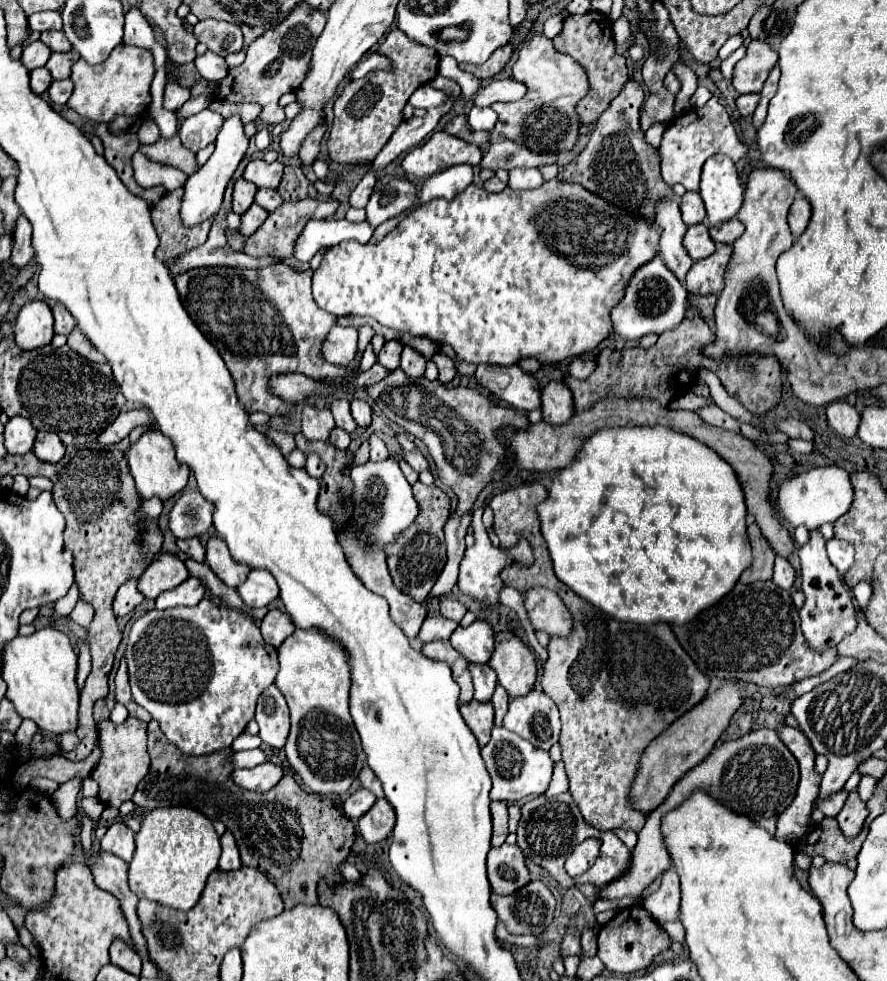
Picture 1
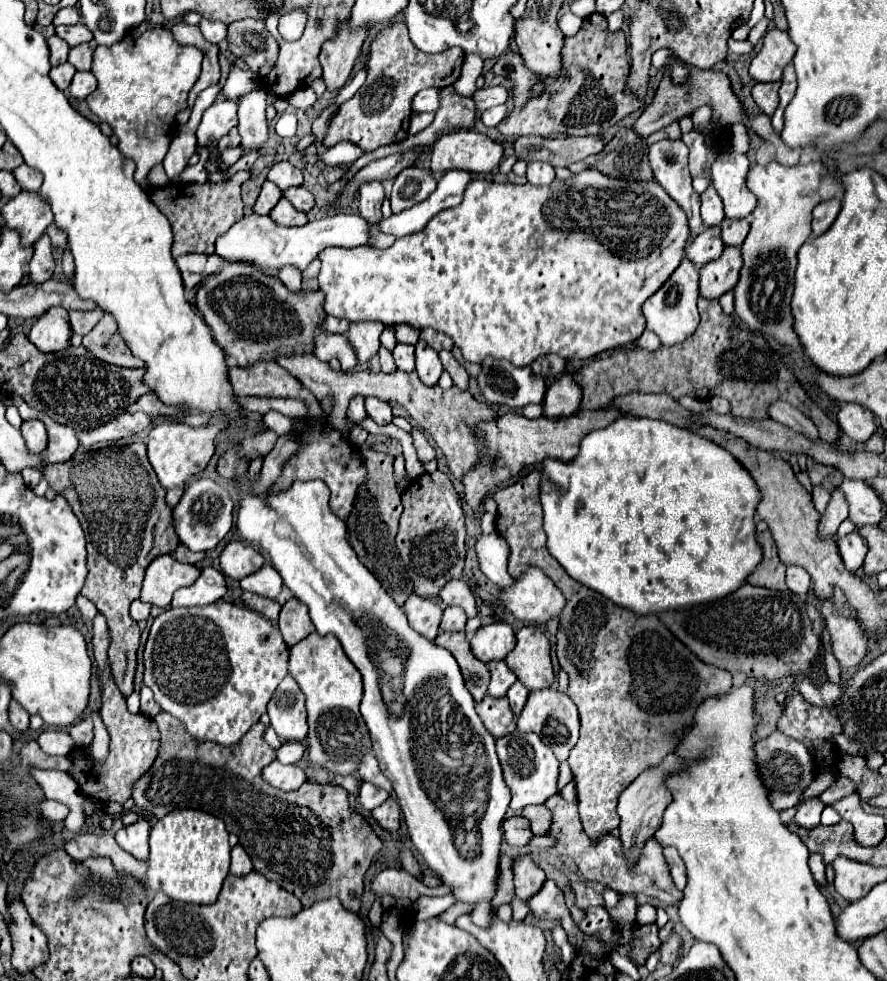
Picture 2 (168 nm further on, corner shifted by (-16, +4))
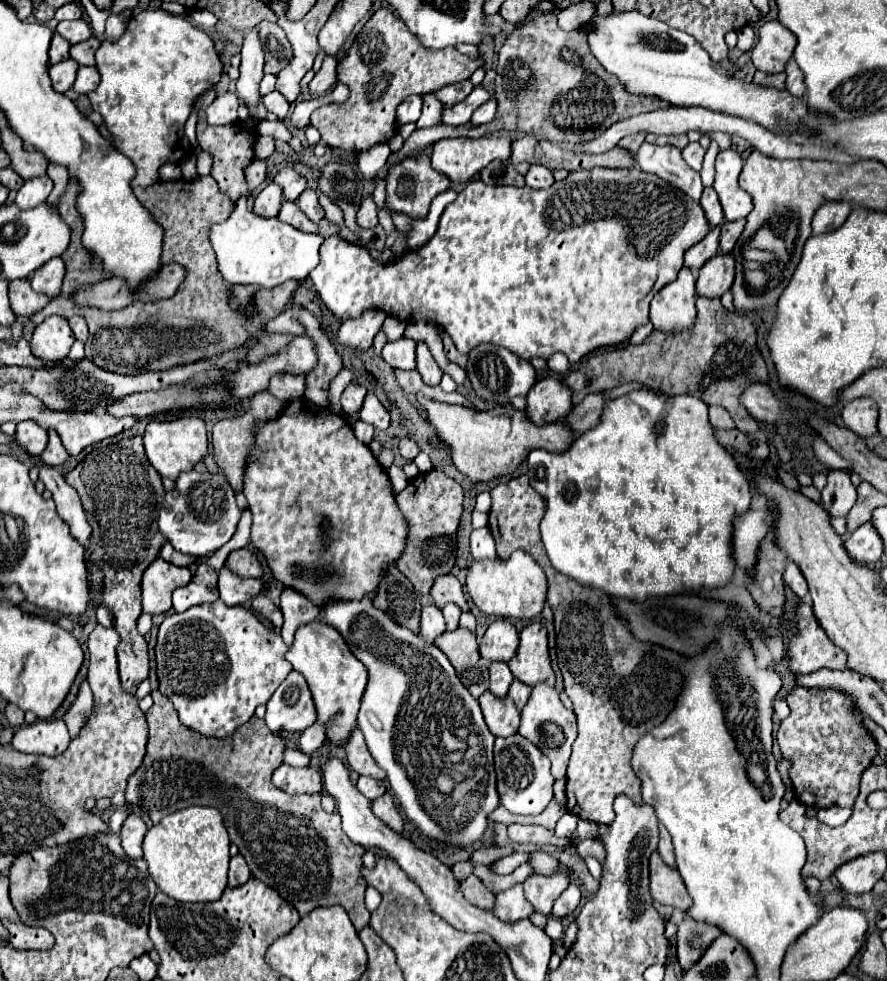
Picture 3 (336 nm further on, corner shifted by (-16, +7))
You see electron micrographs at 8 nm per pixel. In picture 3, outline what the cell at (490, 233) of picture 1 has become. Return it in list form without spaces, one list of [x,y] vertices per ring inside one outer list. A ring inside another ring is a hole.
[[[592,168],[592,170],[578,170],[570,172],[564,180],[554,182],[548,190],[532,190],[528,186],[488,186],[480,180],[470,180],[468,186],[458,194],[458,198],[446,206],[438,230],[432,236],[430,242],[426,242],[418,250],[406,250],[400,256],[394,256],[390,262],[380,262],[372,258],[368,248],[352,244],[348,240],[342,240],[340,236],[326,238],[324,246],[320,248],[320,264],[310,272],[310,280],[314,282],[316,292],[320,294],[326,308],[332,312],[332,316],[340,322],[348,318],[358,318],[364,310],[384,310],[388,316],[400,318],[402,322],[432,322],[442,326],[450,338],[454,340],[456,348],[462,354],[470,354],[480,344],[496,344],[502,348],[508,348],[516,356],[524,360],[532,358],[550,358],[556,352],[562,352],[568,356],[570,362],[582,360],[586,354],[590,354],[596,348],[612,346],[630,340],[634,330],[638,326],[644,326],[648,322],[648,304],[654,298],[654,294],[670,284],[680,268],[682,268],[682,256],[684,250],[688,250],[692,244],[700,242],[706,232],[710,230],[704,210],[698,202],[688,198],[684,192],[676,190],[668,182],[656,178],[654,174],[646,174],[640,168],[628,168],[628,170],[610,170],[610,168]]]

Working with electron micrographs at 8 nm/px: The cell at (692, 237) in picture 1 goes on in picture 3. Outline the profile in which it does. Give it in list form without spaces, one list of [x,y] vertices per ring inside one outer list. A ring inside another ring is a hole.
[[[712,228],[698,244],[690,246],[688,252],[684,252],[684,266],[688,266],[692,272],[698,272],[706,260],[718,254],[718,236],[720,228]]]

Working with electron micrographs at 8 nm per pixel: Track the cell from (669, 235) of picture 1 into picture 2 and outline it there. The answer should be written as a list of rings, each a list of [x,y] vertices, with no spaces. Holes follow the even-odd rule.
[[[658,141],[648,145],[648,159],[656,181],[668,191],[668,195],[682,205],[692,229],[690,241],[700,233],[700,195],[692,187],[688,173],[688,147],[684,141]]]

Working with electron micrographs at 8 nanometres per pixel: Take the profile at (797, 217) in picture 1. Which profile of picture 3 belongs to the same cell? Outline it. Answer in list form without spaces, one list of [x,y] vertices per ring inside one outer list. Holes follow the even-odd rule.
[[[826,202],[820,206],[812,218],[812,234],[824,234],[842,226],[848,218],[852,206],[848,202]]]

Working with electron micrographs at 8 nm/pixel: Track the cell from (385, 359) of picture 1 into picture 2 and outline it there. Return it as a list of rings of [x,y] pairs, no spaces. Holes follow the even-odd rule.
[[[398,343],[396,349],[392,351],[392,357],[394,357],[394,363],[398,369],[414,371],[414,347],[412,345]]]

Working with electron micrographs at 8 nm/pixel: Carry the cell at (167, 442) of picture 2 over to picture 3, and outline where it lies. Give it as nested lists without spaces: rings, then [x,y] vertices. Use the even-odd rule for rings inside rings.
[[[184,416],[172,422],[150,422],[144,432],[144,448],[150,464],[160,472],[160,476],[176,480],[180,472],[192,470],[194,464],[198,464],[206,452],[208,452],[208,434],[204,420],[194,416]]]

